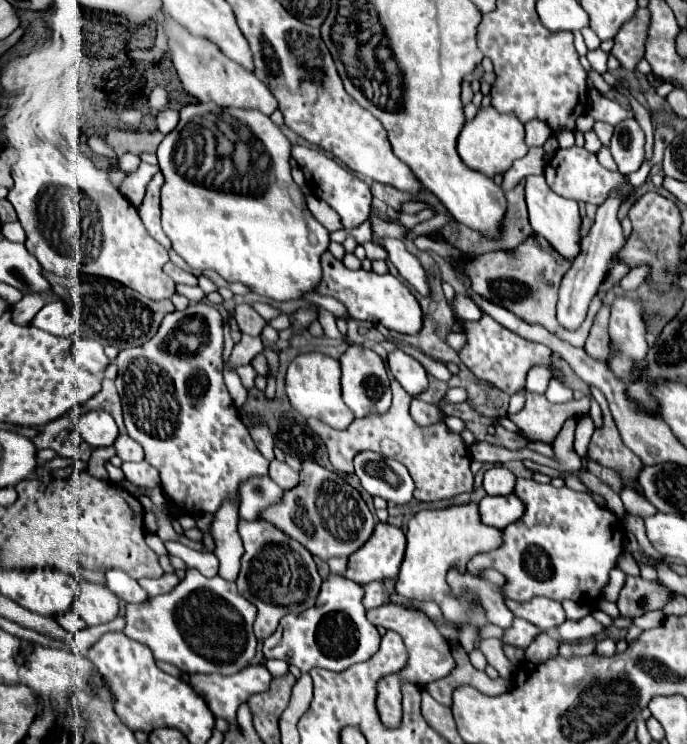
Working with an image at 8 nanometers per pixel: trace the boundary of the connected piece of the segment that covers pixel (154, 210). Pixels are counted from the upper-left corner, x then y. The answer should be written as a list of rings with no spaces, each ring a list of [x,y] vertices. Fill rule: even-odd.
[[[155,174],[147,186],[147,194],[145,194],[143,204],[139,206],[139,216],[141,216],[147,232],[169,250],[171,242],[165,236],[161,222],[159,222],[159,190],[161,190],[161,186],[163,186],[163,174]]]

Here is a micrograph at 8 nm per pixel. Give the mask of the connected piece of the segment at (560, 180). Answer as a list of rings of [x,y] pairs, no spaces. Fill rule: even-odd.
[[[571,146],[567,150],[557,150],[557,154],[545,166],[545,178],[547,178],[549,188],[555,194],[559,194],[563,198],[577,200],[577,202],[595,204],[595,206],[601,206],[613,190],[617,190],[619,186],[623,186],[623,182],[627,182],[627,178],[623,174],[603,168],[597,162],[595,154],[591,154],[579,146]]]

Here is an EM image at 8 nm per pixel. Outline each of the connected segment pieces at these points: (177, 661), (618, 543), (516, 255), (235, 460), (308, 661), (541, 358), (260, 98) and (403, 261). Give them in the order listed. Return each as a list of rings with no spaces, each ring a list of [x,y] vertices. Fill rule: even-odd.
[[[189,568],[185,580],[169,594],[141,604],[127,604],[125,634],[149,646],[157,660],[169,662],[181,672],[229,676],[243,670],[255,656],[255,616],[257,608],[239,594],[235,582],[227,582],[221,576],[205,578]]]
[[[517,480],[515,494],[527,504],[527,512],[503,530],[503,546],[477,554],[467,570],[477,574],[483,568],[495,568],[507,576],[503,594],[517,602],[529,602],[535,596],[569,596],[579,604],[591,604],[607,586],[607,574],[623,552],[621,520],[599,506],[589,494],[569,488],[555,488],[535,480]]]
[[[531,236],[515,250],[497,250],[487,254],[463,254],[457,248],[453,248],[449,250],[445,260],[455,268],[463,270],[475,294],[487,298],[489,302],[495,302],[497,306],[511,310],[525,322],[541,324],[549,332],[553,332],[553,310],[557,304],[557,290],[571,262],[563,260],[563,256],[559,256],[551,246],[541,246],[539,242],[543,240]]]
[[[191,302],[183,312],[171,312],[163,318],[159,332],[137,348],[121,350],[117,356],[119,374],[115,380],[123,402],[125,426],[143,450],[145,460],[159,468],[161,484],[171,502],[183,506],[189,514],[215,512],[225,498],[237,498],[239,482],[267,474],[269,462],[251,442],[239,412],[223,382],[223,316],[205,302]]]
[[[329,574],[323,582],[317,604],[301,614],[287,614],[281,618],[277,630],[263,642],[265,658],[279,658],[295,664],[301,672],[309,672],[313,666],[343,672],[349,666],[369,660],[379,650],[379,632],[367,620],[363,606],[363,586],[351,582],[345,576]]]
[[[483,314],[479,322],[463,322],[465,334],[467,334],[467,346],[459,352],[461,362],[481,380],[487,380],[489,384],[497,386],[499,390],[507,394],[517,394],[525,390],[525,376],[531,366],[541,364],[545,368],[551,368],[551,350],[543,344],[529,342],[499,322],[495,322],[491,316]]]
[[[173,18],[167,22],[171,60],[177,68],[179,80],[187,94],[195,96],[199,102],[215,102],[217,106],[235,106],[235,108],[253,108],[267,116],[277,110],[277,100],[269,92],[269,88],[241,64],[229,60],[221,54],[221,50],[209,42],[207,38],[191,36],[183,26],[179,26]]]
[[[387,238],[385,240],[385,250],[389,254],[389,260],[393,262],[393,266],[399,270],[401,278],[405,278],[419,294],[427,296],[429,290],[429,278],[425,268],[421,266],[421,262],[417,260],[417,256],[413,256],[411,252],[407,252],[403,240],[397,238]]]

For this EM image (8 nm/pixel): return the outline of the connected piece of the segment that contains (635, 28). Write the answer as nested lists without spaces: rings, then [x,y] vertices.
[[[639,8],[635,16],[629,22],[625,22],[623,28],[615,36],[615,46],[611,54],[621,62],[625,70],[635,70],[637,62],[643,58],[649,20],[651,20],[649,10]]]

